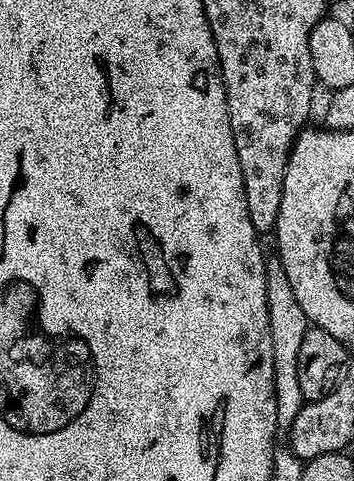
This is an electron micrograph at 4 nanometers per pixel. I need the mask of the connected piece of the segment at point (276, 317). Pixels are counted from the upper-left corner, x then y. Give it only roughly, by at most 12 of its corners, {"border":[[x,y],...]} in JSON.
{"border":[[266,257],[277,424],[306,403],[299,347],[311,323],[280,258]]}

